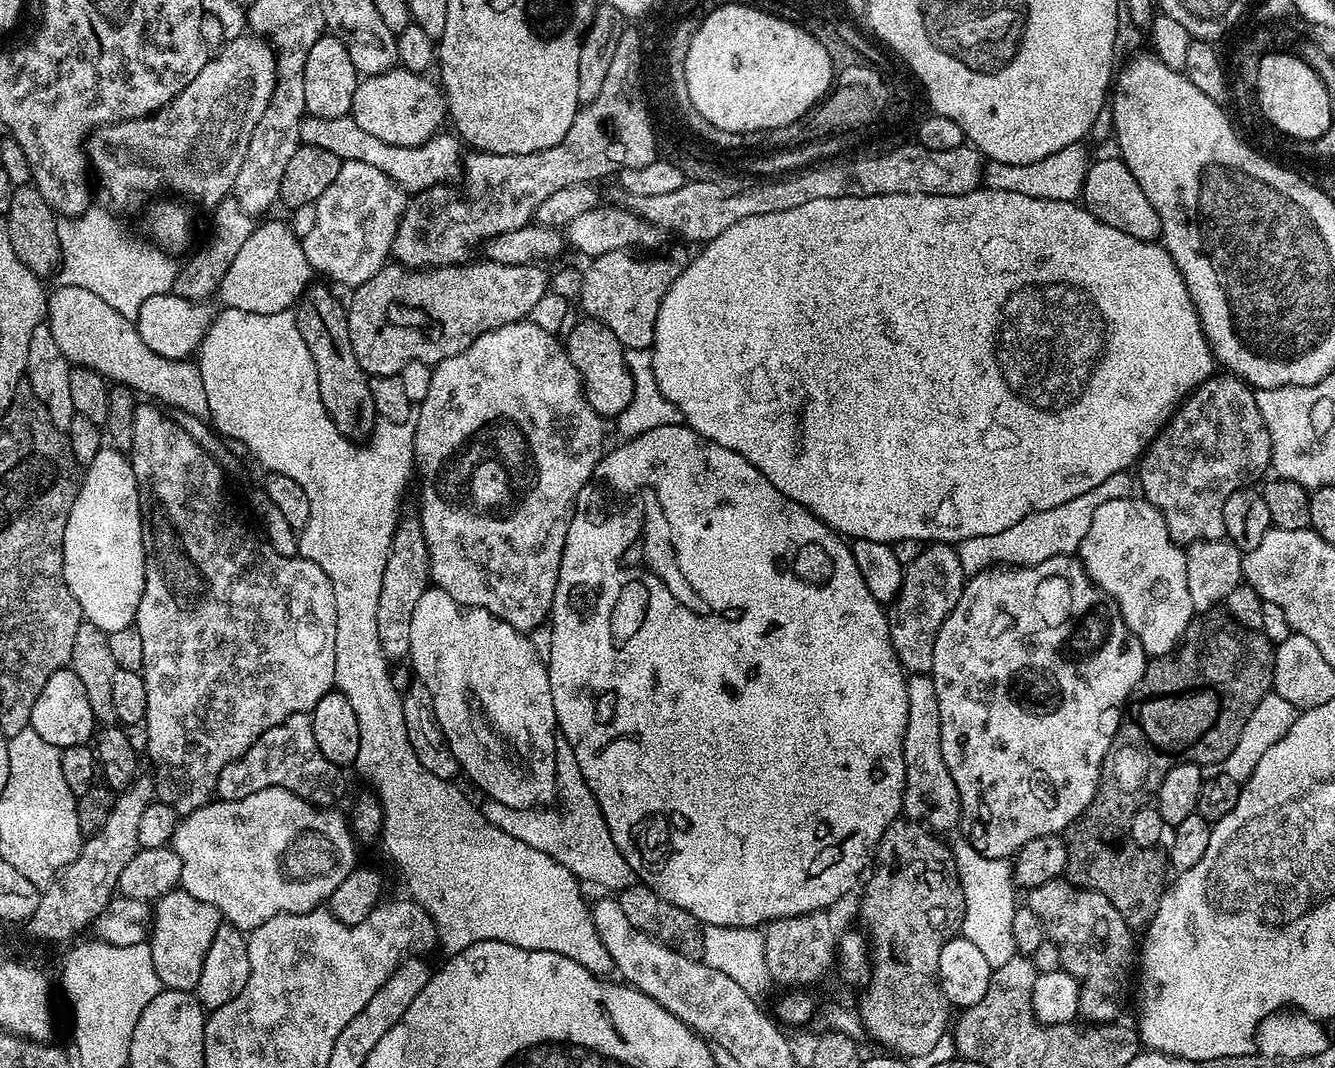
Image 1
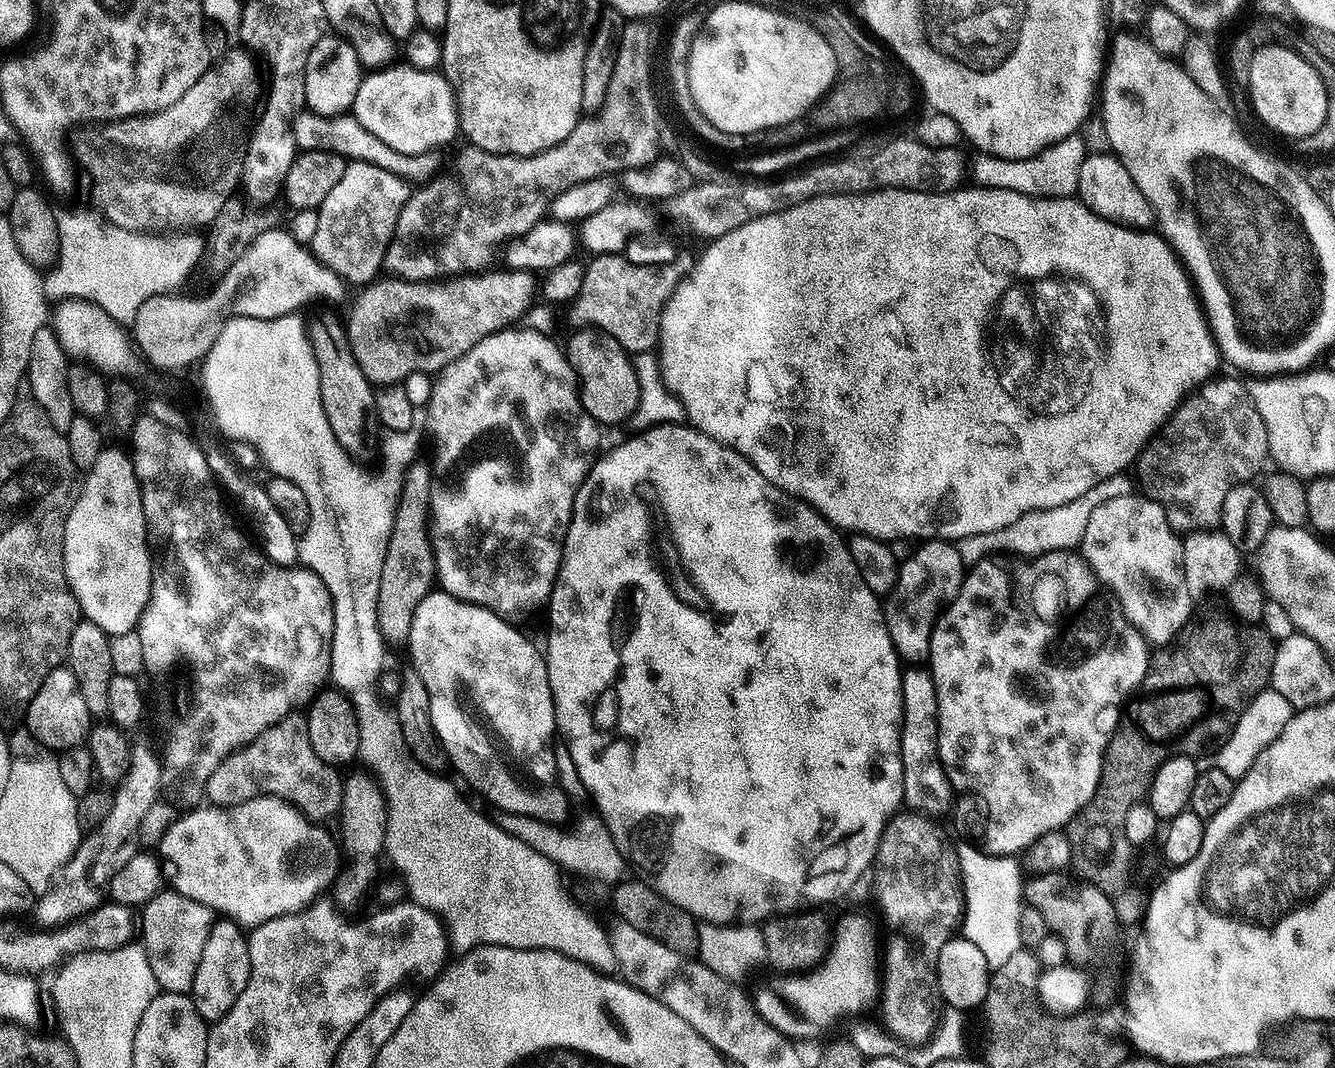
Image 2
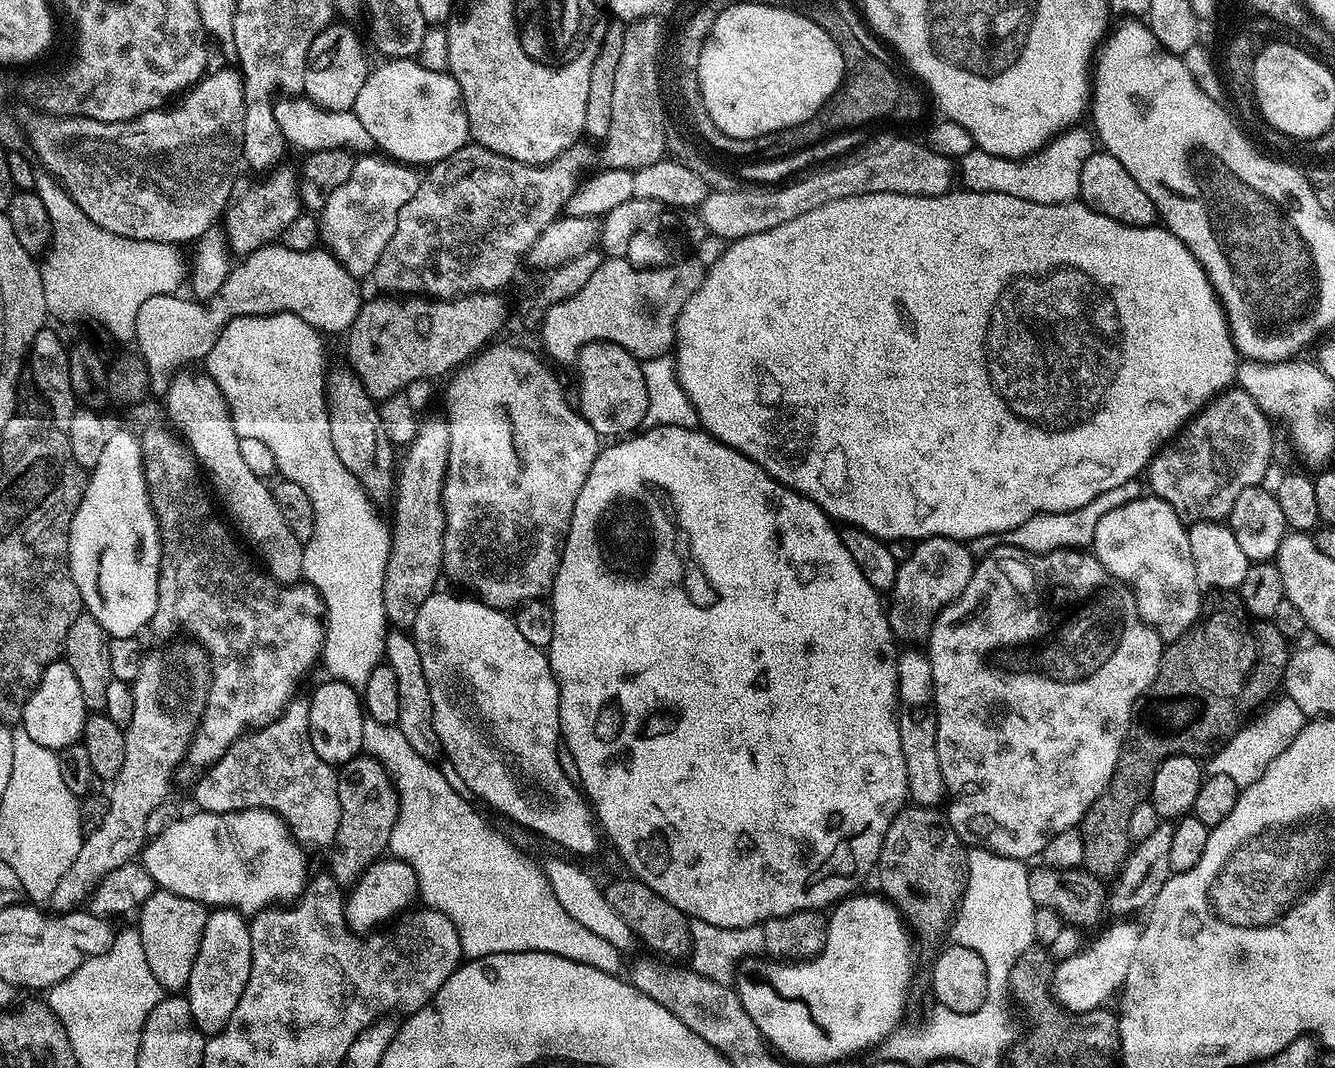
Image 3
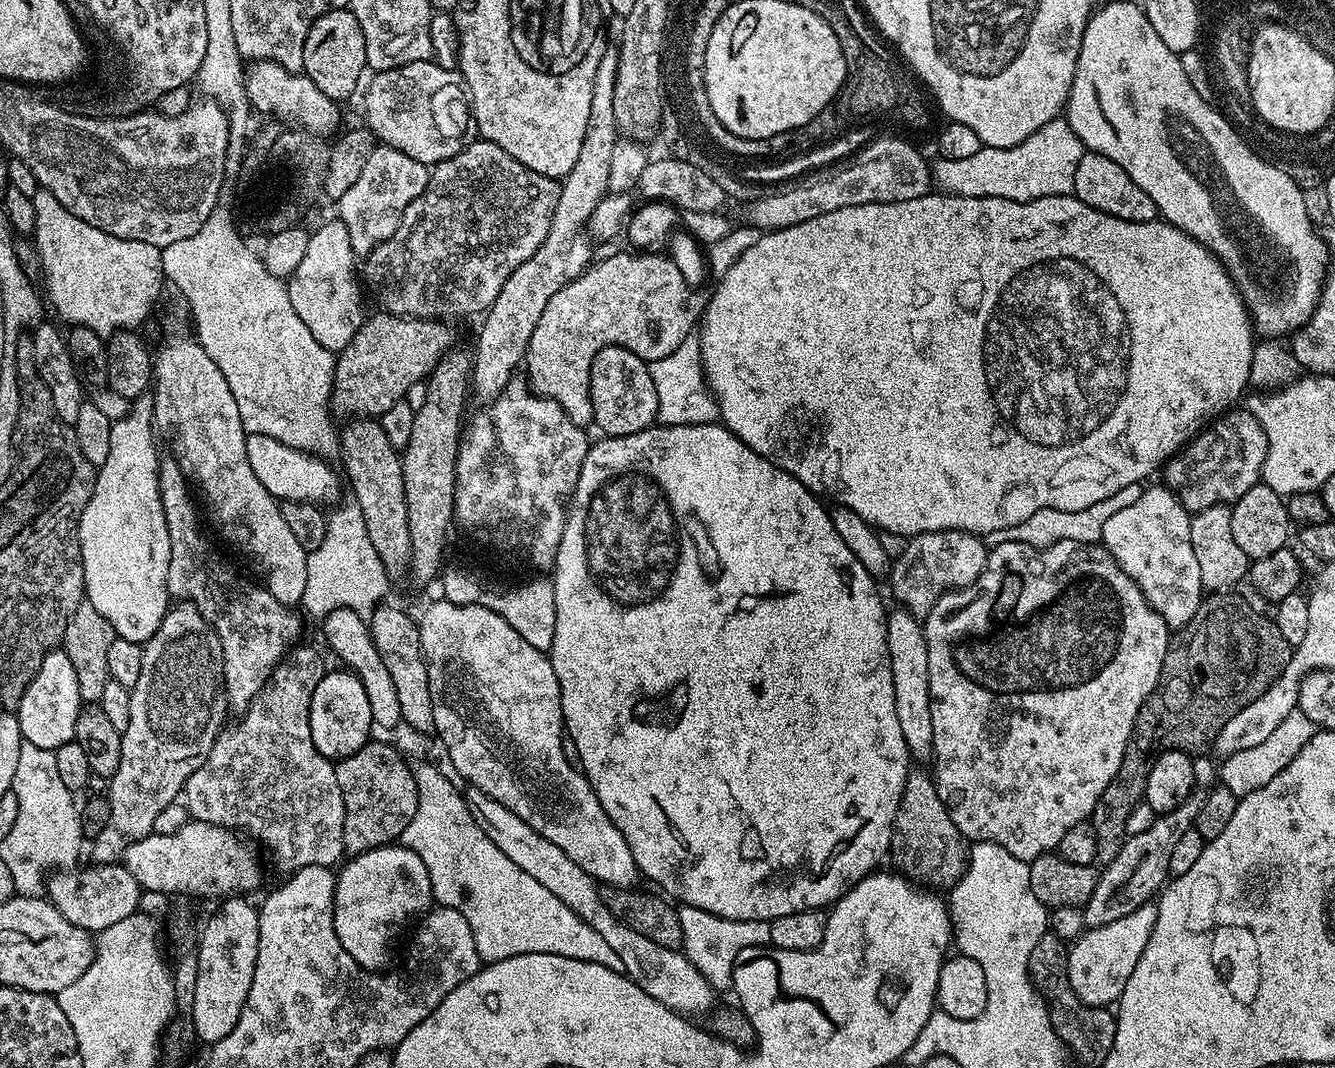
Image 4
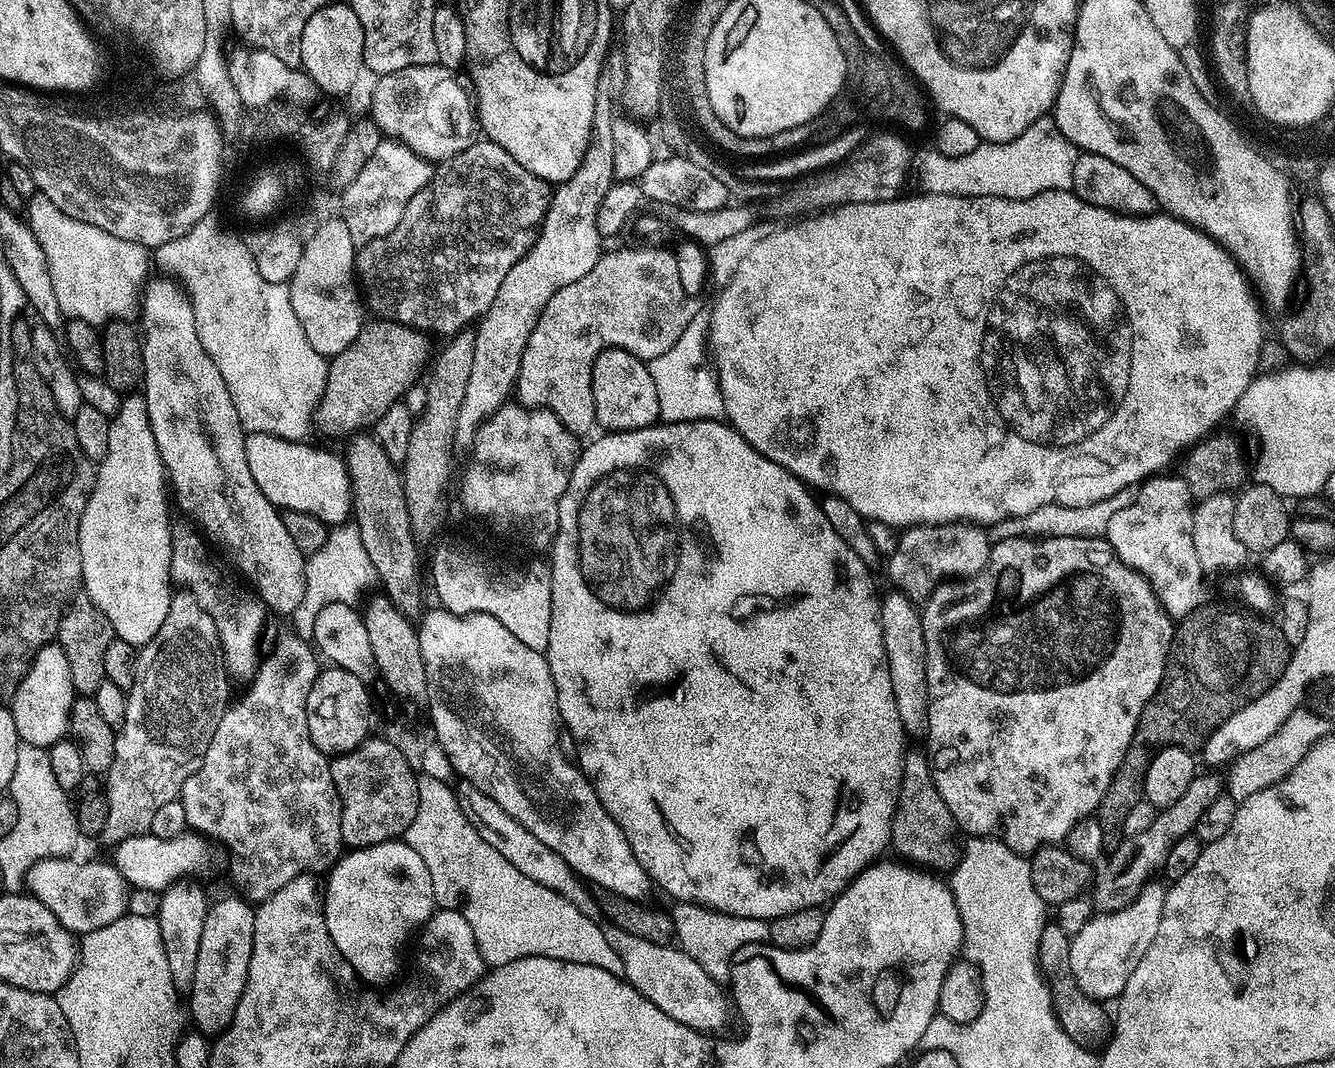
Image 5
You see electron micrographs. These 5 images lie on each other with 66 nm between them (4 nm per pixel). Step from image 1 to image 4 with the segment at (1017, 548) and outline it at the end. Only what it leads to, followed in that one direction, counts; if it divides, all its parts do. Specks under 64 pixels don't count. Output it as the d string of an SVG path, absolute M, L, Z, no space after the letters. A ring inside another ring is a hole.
M1133 486L1131 488L1120 488L1118 494L1110 498L1102 498L1102 502L1094 502L1094 506L1086 506L1086 510L1037 510L1035 514L1030 514L1030 518L1025 518L1018 522L1018 526L1010 526L1006 530L990 530L983 533L982 539L987 548L994 549L1002 542L1022 542L1035 548L1045 548L1054 546L1054 542L1066 542L1067 540L1077 540L1083 544L1095 544L1100 540L1102 526L1106 526L1106 521L1110 519L1110 514L1118 514L1130 502L1138 502L1141 489Z

